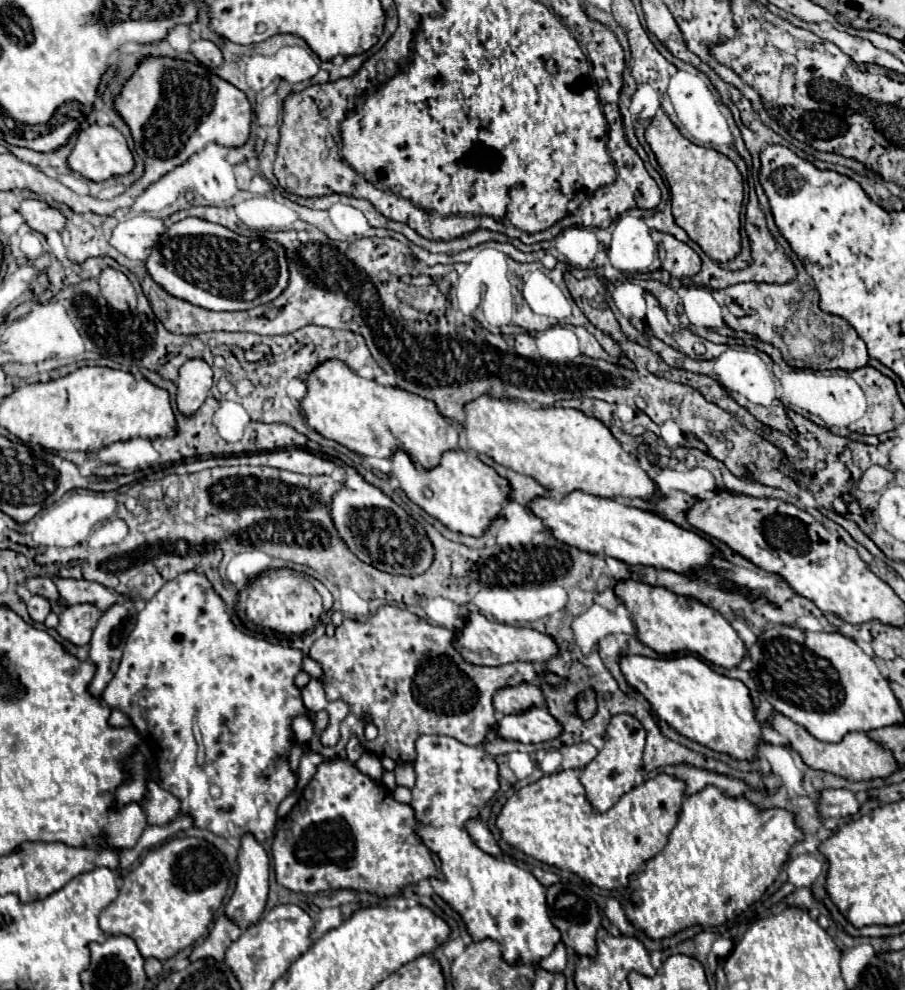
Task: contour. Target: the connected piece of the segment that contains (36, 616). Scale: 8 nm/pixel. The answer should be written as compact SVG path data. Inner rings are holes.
M33 595L33 597L27 601L27 611L29 611L29 615L31 615L33 621L43 623L45 617L49 615L49 611L51 611L49 599L45 599L45 597L41 597L41 595Z

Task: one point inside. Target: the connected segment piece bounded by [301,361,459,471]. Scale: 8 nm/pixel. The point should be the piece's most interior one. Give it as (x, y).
(371, 420)

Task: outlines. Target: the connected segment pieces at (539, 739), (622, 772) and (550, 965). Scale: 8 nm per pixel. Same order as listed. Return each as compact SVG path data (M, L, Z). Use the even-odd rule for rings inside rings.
M531 707L517 715L505 715L495 731L503 739L513 739L521 743L545 743L563 733L563 725L545 709Z
M623 713L611 719L605 733L605 747L581 771L581 785L585 787L585 797L595 813L605 813L621 799L621 795L625 795L635 787L635 775L643 767L643 759L641 759L643 745L645 745L645 729L635 717Z
M557 943L553 953L549 957L545 957L541 963L539 963L545 971L563 971L565 965L567 965L567 951L565 951L565 945L563 943Z

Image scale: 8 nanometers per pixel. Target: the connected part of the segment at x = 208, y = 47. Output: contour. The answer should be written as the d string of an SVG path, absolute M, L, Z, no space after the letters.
M199 39L191 43L191 53L199 59L199 63L203 63L209 69L215 69L223 63L223 55L219 51L219 47L207 39Z

